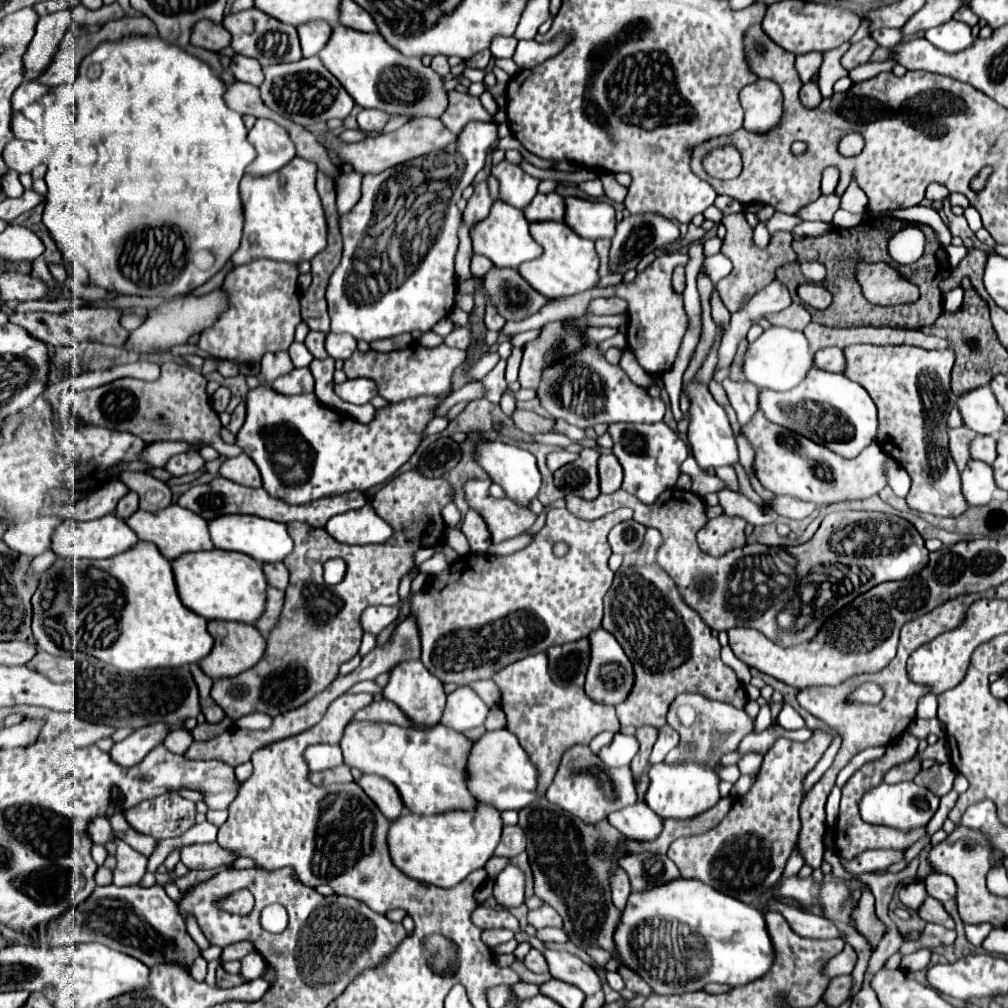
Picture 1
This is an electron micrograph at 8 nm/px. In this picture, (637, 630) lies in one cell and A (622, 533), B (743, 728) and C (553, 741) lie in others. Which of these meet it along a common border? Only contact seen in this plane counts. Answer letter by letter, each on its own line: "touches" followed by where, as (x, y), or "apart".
A: touches (640, 545)
B: touches (702, 696)
C: touches (616, 715)

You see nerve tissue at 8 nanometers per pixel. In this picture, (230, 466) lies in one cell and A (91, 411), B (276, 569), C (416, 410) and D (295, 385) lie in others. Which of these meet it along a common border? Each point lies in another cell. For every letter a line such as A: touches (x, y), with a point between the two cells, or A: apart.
A: touches (235, 456)
B: apart
C: touches (256, 466)
D: apart

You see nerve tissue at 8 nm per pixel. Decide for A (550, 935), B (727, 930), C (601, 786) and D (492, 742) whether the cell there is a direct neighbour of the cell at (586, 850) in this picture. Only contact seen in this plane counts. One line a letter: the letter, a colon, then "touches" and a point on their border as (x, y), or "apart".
A: touches (565, 933)
B: touches (614, 931)
C: touches (572, 814)
D: touches (529, 804)

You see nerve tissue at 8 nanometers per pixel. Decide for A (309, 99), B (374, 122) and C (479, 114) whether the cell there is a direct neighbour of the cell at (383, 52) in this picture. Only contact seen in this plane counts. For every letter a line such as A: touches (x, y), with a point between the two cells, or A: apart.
A: touches (337, 79)
B: touches (379, 109)
C: touches (446, 107)

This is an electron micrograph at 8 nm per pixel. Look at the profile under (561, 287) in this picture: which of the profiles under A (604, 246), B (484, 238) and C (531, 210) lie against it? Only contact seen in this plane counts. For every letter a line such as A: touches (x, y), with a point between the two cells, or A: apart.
A: touches (598, 258)
B: touches (536, 242)
C: touches (546, 221)

